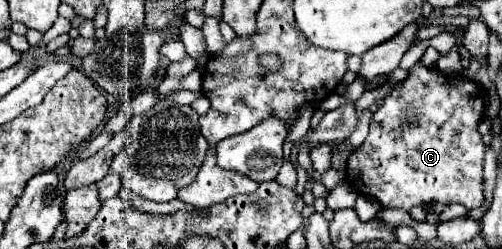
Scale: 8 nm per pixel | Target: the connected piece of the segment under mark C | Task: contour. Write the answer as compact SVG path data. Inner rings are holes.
M416 62L410 68L408 80L404 80L382 106L374 112L370 132L362 146L358 146L346 166L346 180L362 194L380 202L382 208L410 210L424 204L462 204L466 208L478 208L482 196L482 168L486 156L486 144L478 132L478 122L484 116L486 98L482 88L462 74L448 76L438 68L428 68Z

